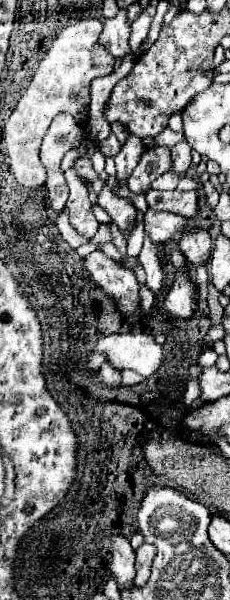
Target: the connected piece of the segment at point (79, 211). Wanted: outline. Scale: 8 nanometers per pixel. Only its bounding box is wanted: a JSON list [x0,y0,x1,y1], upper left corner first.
[65,168,99,238]

